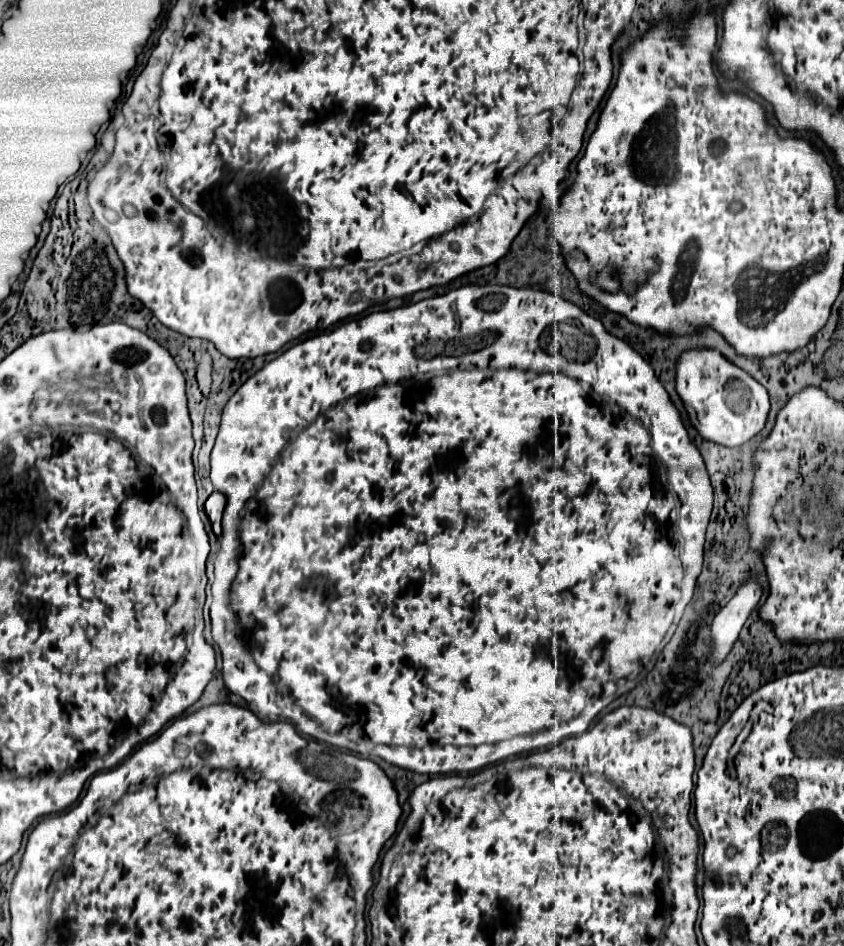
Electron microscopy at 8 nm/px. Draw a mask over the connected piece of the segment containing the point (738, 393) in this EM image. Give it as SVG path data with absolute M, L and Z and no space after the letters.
M713 349L687 351L679 357L677 393L681 395L695 429L705 439L725 447L739 447L753 439L765 427L771 409L767 389Z

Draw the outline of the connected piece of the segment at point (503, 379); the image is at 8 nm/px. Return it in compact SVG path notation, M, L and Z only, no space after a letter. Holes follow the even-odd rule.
M467 285L439 297L423 299L419 303L369 313L361 319L351 319L343 325L337 325L319 333L317 337L305 339L289 347L275 361L267 363L261 371L249 377L225 405L219 435L211 453L211 483L219 493L227 497L227 507L223 513L223 535L219 539L221 549L215 559L215 581L211 587L211 593L213 593L211 637L221 649L221 657L223 657L221 677L227 689L243 697L261 721L289 721L302 735L323 742L329 747L347 749L347 751L351 751L351 741L371 739L373 743L363 741L363 751L375 751L375 755L379 755L391 765L397 765L415 773L427 773L427 775L477 771L489 763L495 763L501 759L507 760L519 753L548 748L559 744L565 738L582 734L587 731L601 709L605 709L613 700L629 693L639 681L643 681L675 633L684 610L694 595L695 579L699 577L703 567L705 529L713 509L713 487L709 483L703 457L699 449L695 447L695 443L691 441L679 409L671 403L669 393L657 379L651 365L625 341L607 333L599 319L587 315L577 305L549 291L503 287L503 285ZM669 487L673 489L675 497L679 497L681 501L679 519L677 519L679 529L675 527L675 521L671 521L673 499L669 497Z

